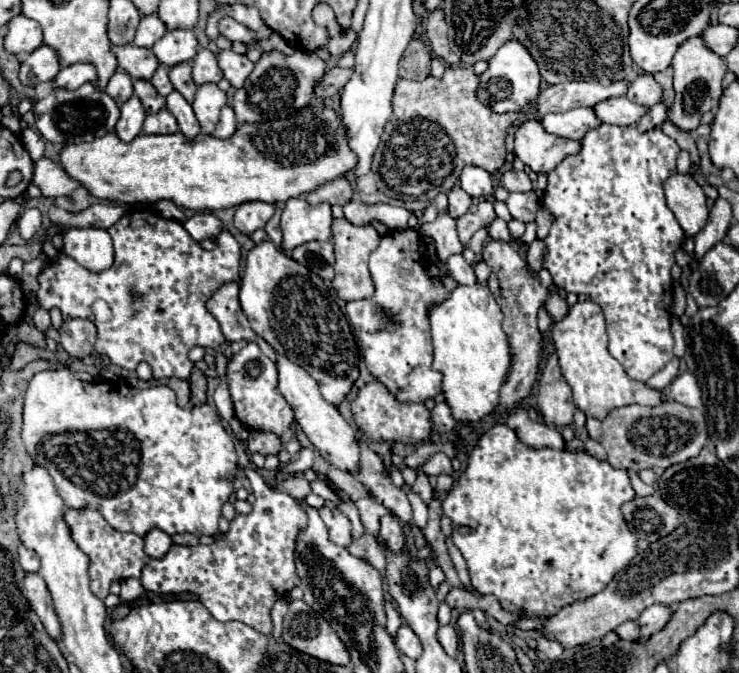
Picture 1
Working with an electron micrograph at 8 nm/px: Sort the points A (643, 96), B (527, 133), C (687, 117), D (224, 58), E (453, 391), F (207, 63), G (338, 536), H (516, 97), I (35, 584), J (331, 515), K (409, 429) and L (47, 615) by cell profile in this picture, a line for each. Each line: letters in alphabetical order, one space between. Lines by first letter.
A
B
C
D
E
F
G J
H
I L
K

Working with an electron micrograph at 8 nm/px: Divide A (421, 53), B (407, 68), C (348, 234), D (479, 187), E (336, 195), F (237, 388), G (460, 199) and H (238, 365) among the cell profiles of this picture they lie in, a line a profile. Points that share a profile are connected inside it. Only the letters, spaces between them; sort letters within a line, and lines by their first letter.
A B
C
D
E
F H
G

